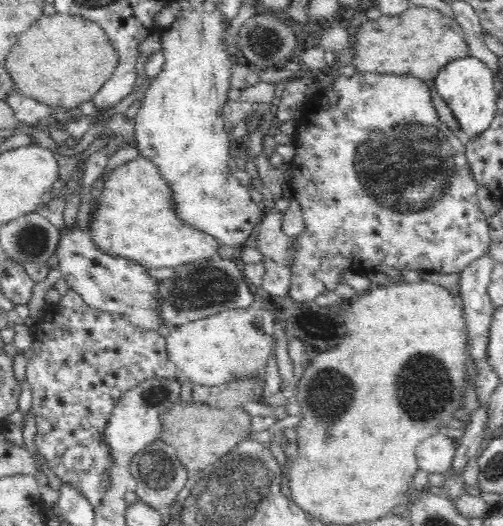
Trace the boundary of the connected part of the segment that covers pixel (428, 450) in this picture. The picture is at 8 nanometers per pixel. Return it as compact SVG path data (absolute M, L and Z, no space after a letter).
M438 431L435 435L424 439L415 450L418 469L428 474L443 474L452 467L456 445L457 442L443 431Z

